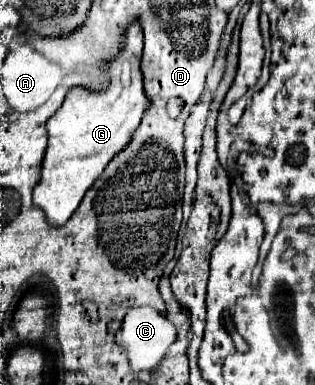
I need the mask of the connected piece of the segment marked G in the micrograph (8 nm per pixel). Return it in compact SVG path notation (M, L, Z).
M133 23L125 35L125 47L111 61L109 75L111 83L107 91L87 91L83 87L71 89L65 99L65 105L51 117L47 123L49 145L43 159L41 181L33 191L33 203L41 207L51 225L63 225L73 211L79 207L83 195L89 185L103 173L107 161L127 145L135 127L149 105L143 93L143 77L141 77L141 51L143 51L143 33L139 23Z

